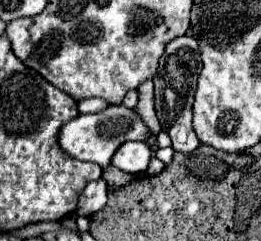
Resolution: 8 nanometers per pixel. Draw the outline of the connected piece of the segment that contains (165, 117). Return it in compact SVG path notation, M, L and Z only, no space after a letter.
M183 35L173 39L161 61L159 61L159 73L155 73L153 83L155 83L155 111L161 123L161 129L169 133L173 141L173 149L181 153L191 153L193 149L199 147L199 139L191 127L191 105L193 105L193 95L195 95L195 85L197 85L197 73L201 71L201 53L197 39Z

